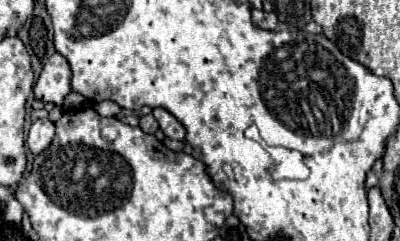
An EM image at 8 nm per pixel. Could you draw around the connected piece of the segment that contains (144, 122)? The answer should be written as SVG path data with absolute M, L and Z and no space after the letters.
M147 114L147 116L141 116L141 118L139 118L139 128L141 128L143 132L147 132L147 134L155 134L155 132L159 130L159 124L157 124L157 120L153 118L153 114Z

